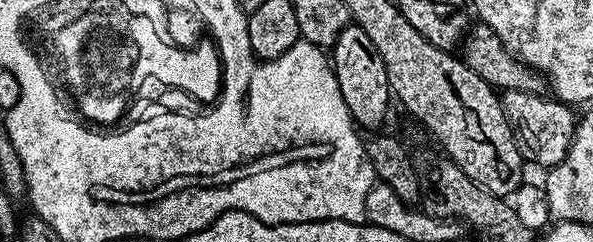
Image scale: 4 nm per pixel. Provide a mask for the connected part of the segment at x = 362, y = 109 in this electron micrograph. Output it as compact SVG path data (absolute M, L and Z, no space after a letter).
M355 25L344 27L330 48L330 62L332 71L336 74L338 89L342 89L342 101L346 101L346 109L352 114L352 122L360 129L383 128L380 126L388 115L390 88L386 77L386 65L378 49L374 49L370 37L366 37L364 30Z

